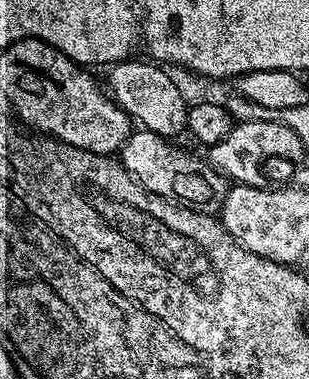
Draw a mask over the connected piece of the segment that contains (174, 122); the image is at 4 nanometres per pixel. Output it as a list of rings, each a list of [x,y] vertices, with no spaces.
[[[150,60],[115,62],[105,71],[107,74],[104,82],[110,97],[128,115],[131,123],[137,124],[141,129],[156,132],[164,139],[174,140],[178,133],[186,130],[190,106],[182,95],[181,88],[166,70],[169,69]]]

